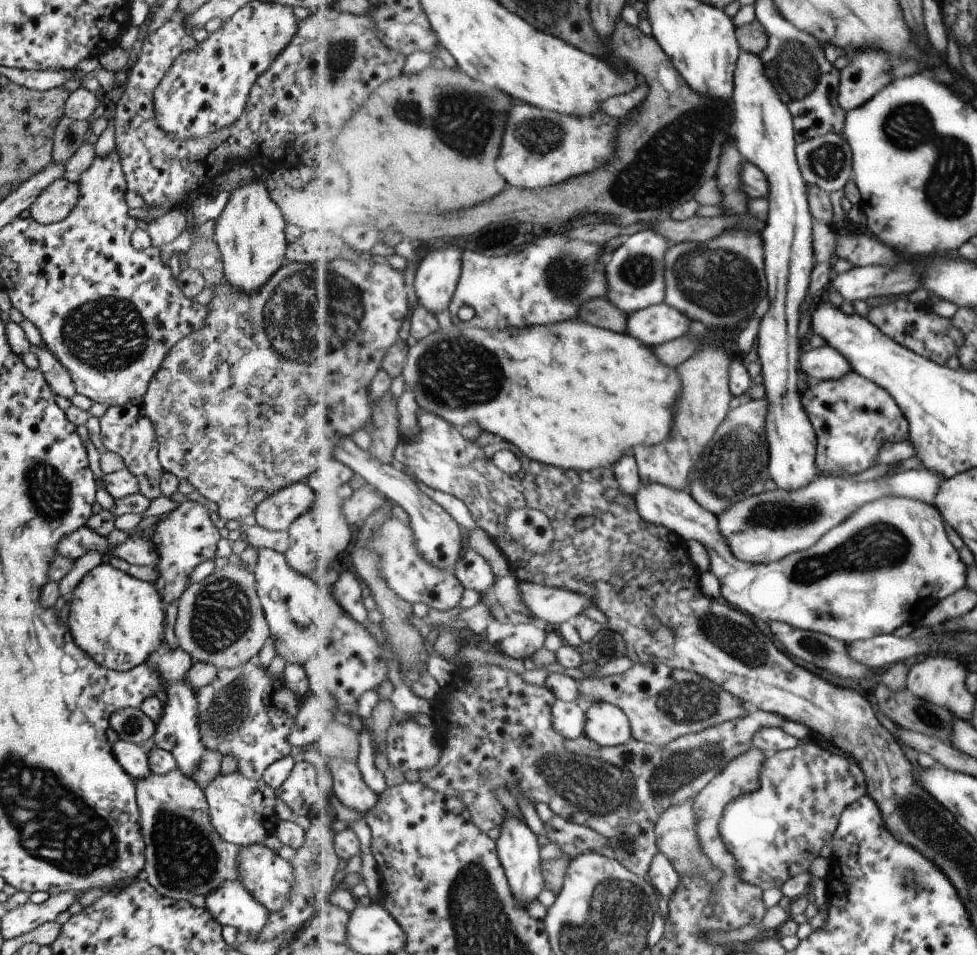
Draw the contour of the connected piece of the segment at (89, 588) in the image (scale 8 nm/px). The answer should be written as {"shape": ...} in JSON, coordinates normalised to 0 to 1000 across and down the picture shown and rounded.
{"shape":[[[104,590],[95,594],[81,609],[68,626],[72,629],[69,645],[70,661],[75,672],[81,680],[87,682],[97,695],[115,703],[131,703],[148,693],[150,686],[163,674],[169,655],[168,635],[164,629],[159,615],[134,604],[127,598]]]}

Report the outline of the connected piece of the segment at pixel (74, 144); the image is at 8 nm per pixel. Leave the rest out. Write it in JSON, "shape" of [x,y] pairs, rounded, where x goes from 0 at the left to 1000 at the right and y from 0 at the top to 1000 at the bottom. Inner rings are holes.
{"shape":[[[67,121],[60,125],[53,138],[53,168],[66,172],[71,163],[87,149],[91,139],[90,127],[78,127]]]}

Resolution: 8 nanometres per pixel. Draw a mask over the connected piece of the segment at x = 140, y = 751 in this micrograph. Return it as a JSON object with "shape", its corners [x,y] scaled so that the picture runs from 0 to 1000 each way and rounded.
{"shape":[[[155,773],[147,778],[119,776],[113,781],[120,800],[136,816],[154,812],[153,790],[158,775]]]}

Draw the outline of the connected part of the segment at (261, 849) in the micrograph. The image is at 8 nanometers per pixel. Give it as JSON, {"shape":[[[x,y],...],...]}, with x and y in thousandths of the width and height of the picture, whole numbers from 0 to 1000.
{"shape":[[[267,883],[246,887],[242,896],[243,919],[241,923],[275,955],[287,952],[295,942],[295,936],[301,920],[295,902],[288,899]]]}

